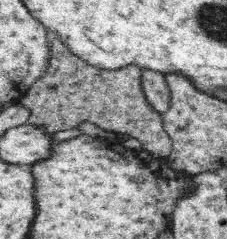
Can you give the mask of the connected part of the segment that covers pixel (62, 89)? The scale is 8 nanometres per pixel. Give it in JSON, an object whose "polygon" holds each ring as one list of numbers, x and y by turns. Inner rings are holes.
{"polygon":[[54,33,49,34,48,43,50,65,46,69,46,77,38,79,19,101,30,109,30,125,51,135,74,129,80,121,90,121,117,134,133,135,154,159,168,160,173,143,163,127,161,115,150,108,144,96,140,66,128,64,118,69,102,69,78,57]]}

